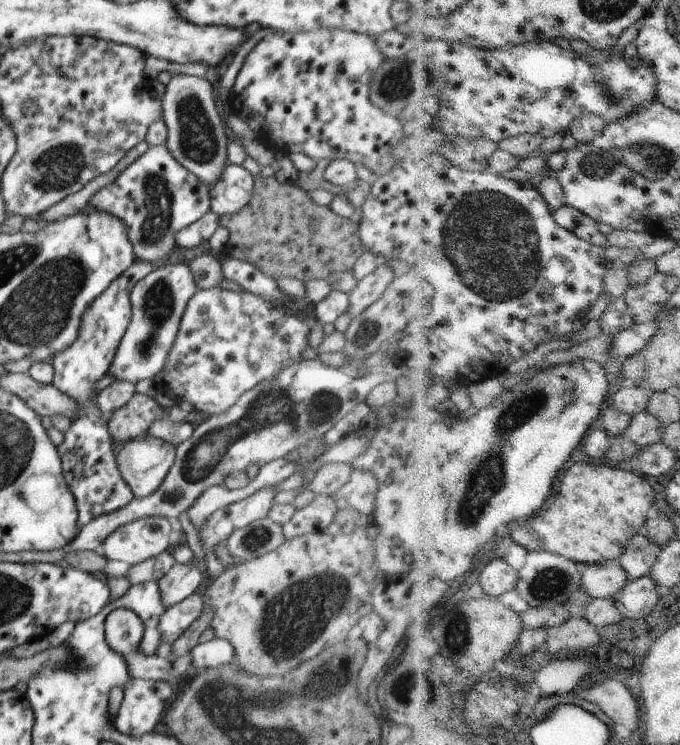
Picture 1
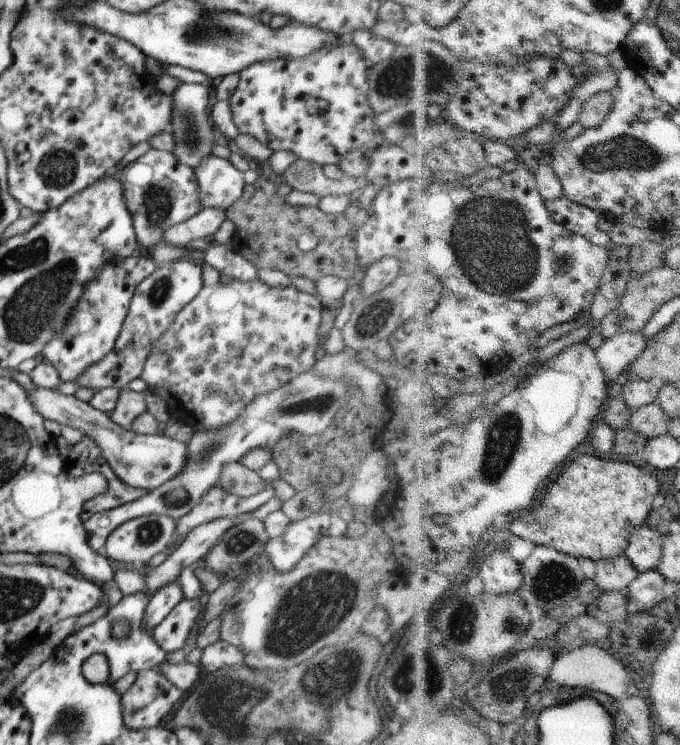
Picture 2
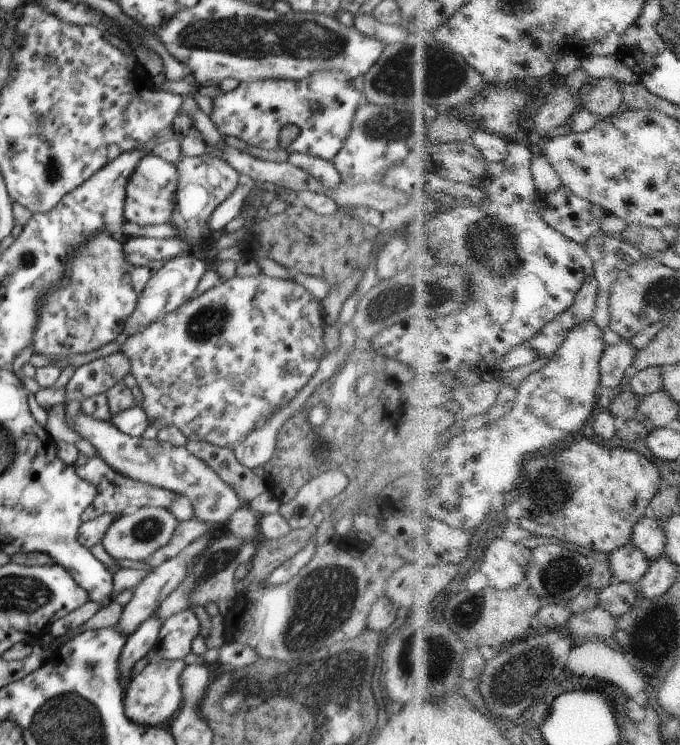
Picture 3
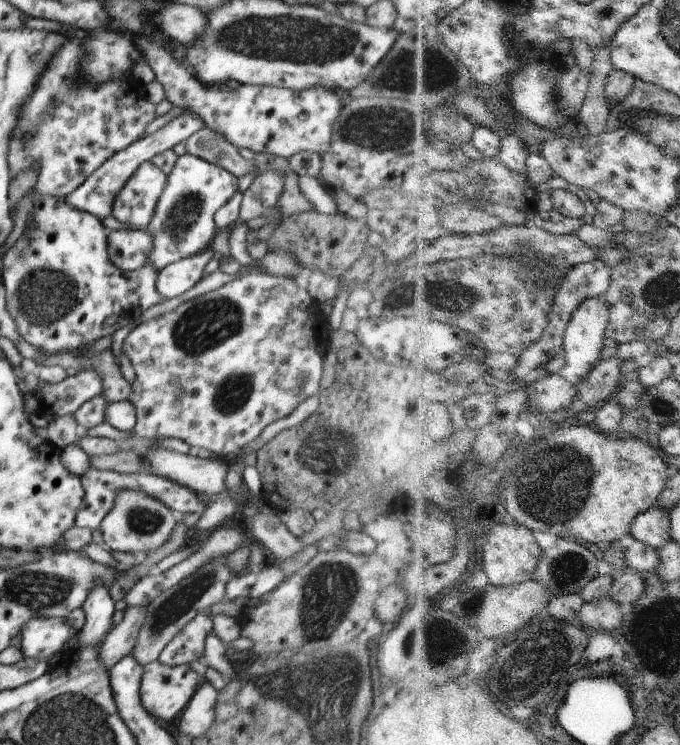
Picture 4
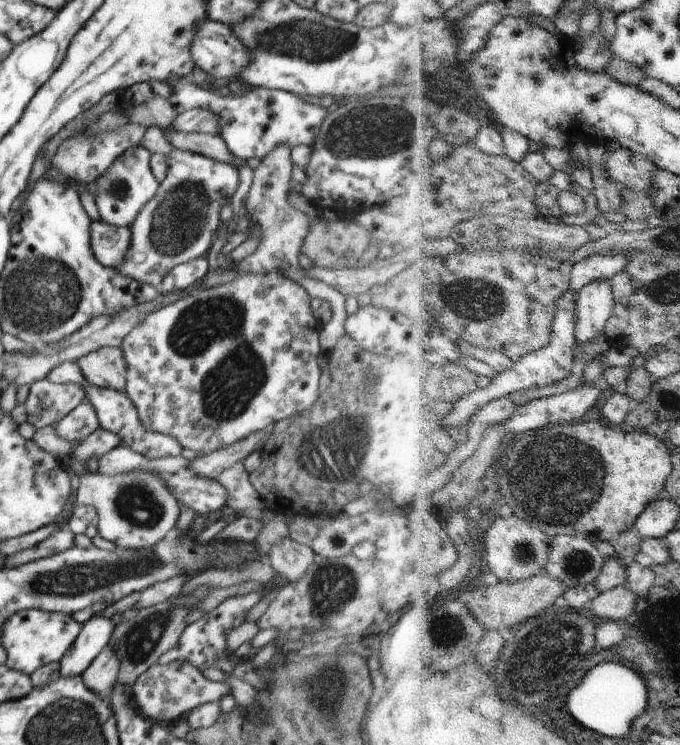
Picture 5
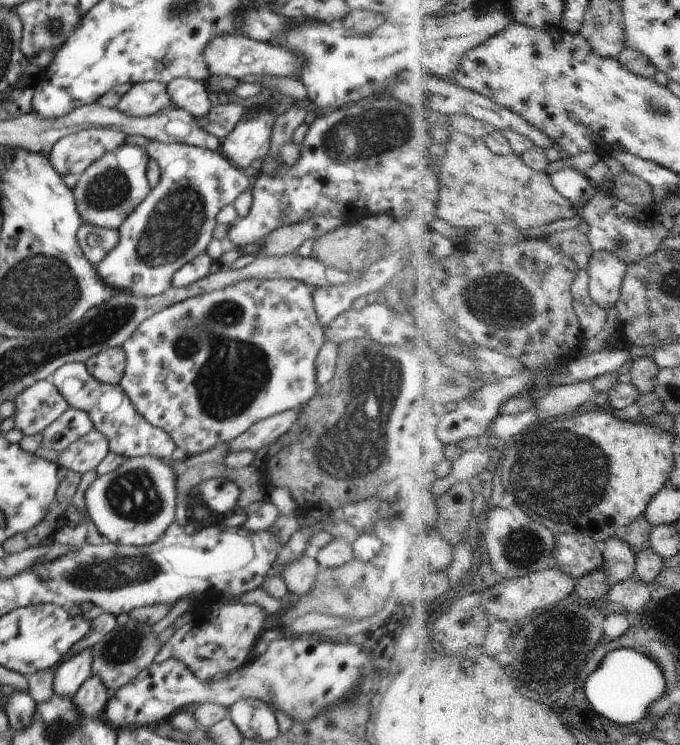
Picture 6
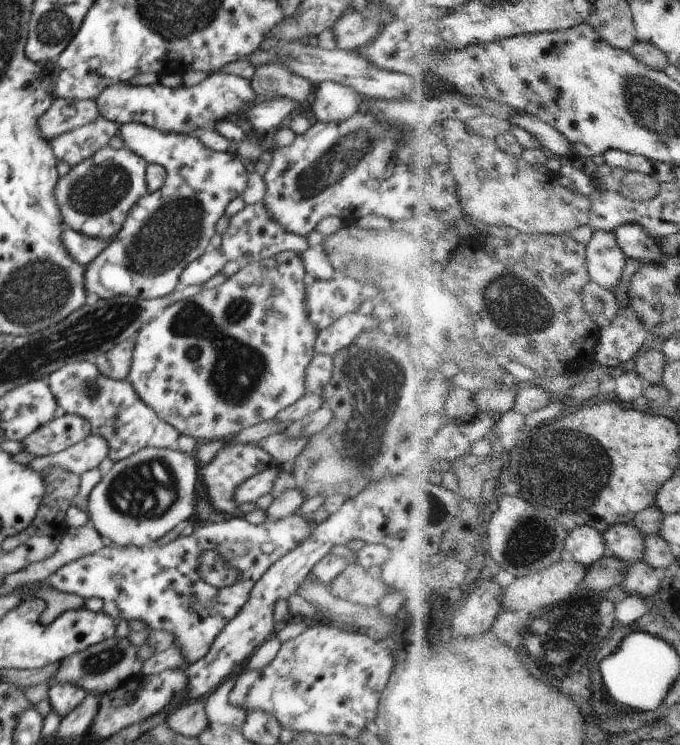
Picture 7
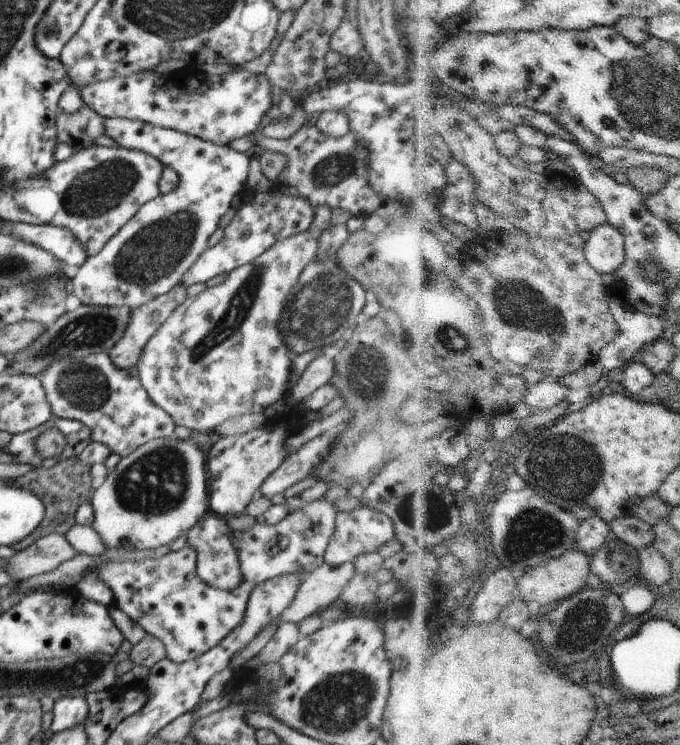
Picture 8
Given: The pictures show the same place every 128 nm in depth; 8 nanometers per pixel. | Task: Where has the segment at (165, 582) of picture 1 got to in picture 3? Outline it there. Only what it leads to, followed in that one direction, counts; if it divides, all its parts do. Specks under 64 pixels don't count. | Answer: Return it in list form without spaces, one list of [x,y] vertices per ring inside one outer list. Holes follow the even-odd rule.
[[[153,613],[149,619],[142,624],[136,632],[133,632],[127,638],[124,648],[120,651],[119,656],[119,674],[120,682],[124,694],[126,694],[133,668],[140,659],[144,659],[147,653],[156,649],[157,638],[160,632],[162,622]]]

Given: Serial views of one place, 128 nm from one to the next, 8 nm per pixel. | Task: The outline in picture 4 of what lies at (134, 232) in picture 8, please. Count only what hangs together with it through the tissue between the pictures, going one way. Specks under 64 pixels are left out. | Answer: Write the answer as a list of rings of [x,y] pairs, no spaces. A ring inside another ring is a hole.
[[[190,153],[177,158],[167,186],[158,197],[157,205],[147,224],[146,232],[152,241],[151,251],[147,254],[147,264],[160,272],[165,266],[175,263],[210,248],[218,228],[215,214],[238,191],[238,177],[224,167],[215,165]]]

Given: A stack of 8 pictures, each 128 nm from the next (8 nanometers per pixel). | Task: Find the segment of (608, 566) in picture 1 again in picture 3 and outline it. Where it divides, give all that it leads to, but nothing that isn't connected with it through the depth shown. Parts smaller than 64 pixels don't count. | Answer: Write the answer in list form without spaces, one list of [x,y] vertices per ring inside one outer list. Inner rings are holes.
[[[634,540],[612,554],[611,563],[615,572],[614,583],[633,582],[639,584],[652,566],[651,558]]]

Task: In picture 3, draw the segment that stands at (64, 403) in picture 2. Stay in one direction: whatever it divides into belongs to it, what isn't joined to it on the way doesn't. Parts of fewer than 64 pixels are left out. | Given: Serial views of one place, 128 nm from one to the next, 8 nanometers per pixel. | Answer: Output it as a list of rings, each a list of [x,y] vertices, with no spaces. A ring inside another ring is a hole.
[[[81,410],[72,429],[92,443],[106,464],[124,476],[145,482],[147,485],[175,491],[189,498],[195,514],[193,520],[206,521],[210,526],[228,523],[232,514],[241,507],[252,509],[260,515],[279,512],[281,501],[267,491],[248,503],[242,502],[231,486],[228,486],[203,460],[188,452],[185,446],[177,447],[168,441],[131,437],[118,430],[111,422],[95,419]]]

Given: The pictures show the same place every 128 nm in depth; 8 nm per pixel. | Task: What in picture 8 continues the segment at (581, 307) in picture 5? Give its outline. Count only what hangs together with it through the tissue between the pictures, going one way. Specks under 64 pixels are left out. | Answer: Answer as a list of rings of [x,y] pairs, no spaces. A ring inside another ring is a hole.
[[[604,223],[590,232],[587,241],[589,261],[604,275],[615,274],[627,257],[626,236],[612,223]]]

